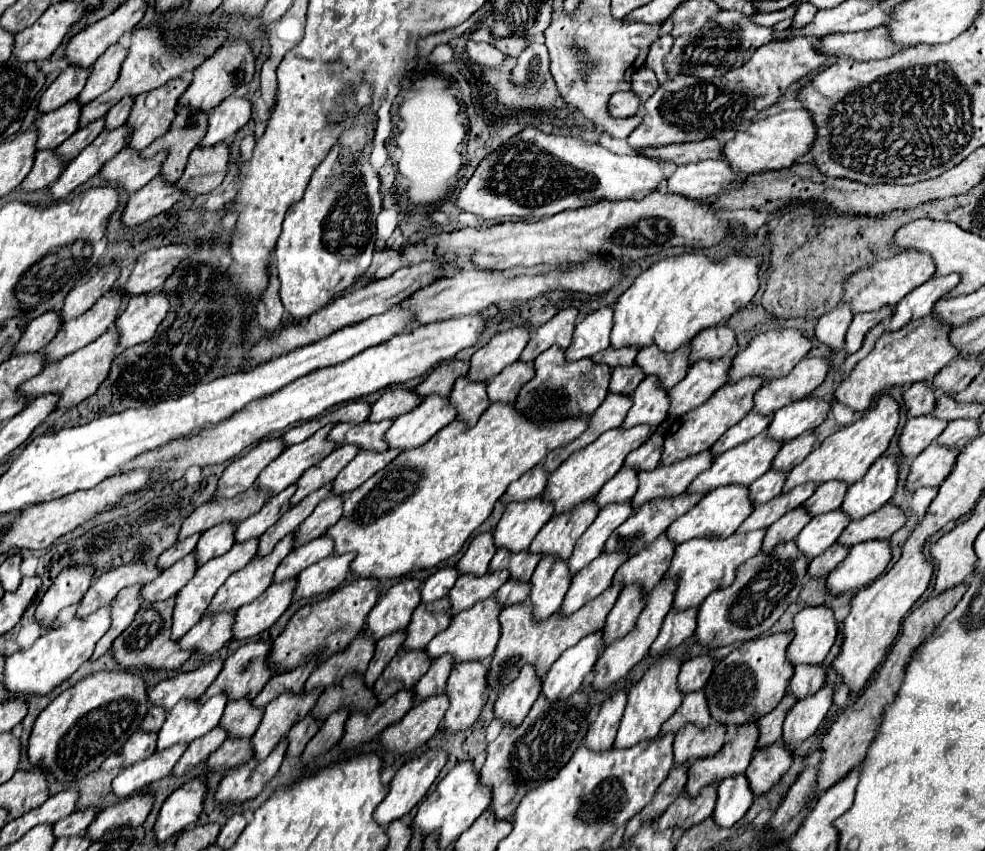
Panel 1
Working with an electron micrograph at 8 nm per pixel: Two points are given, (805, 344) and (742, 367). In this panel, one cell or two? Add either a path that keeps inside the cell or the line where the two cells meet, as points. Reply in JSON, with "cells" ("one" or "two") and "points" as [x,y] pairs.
{"cells":"one","points":[[781,350],[754,361]]}

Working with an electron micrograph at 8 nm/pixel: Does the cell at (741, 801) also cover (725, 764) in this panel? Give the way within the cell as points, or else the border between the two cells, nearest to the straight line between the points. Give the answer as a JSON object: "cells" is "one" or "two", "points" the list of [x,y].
{"cells":"two","points":[[717,783],[720,783],[722,780],[725,780],[730,776],[745,773]]}

